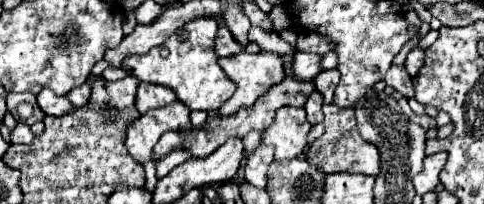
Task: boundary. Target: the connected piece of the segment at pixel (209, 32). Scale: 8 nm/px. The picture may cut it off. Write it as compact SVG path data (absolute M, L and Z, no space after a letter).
M198 18L186 22L178 28L166 42L154 46L146 54L132 54L124 58L122 66L132 72L140 82L162 84L176 92L178 100L190 110L218 110L236 90L236 84L218 66L218 56L214 54L214 38L218 32L218 22L214 18Z

